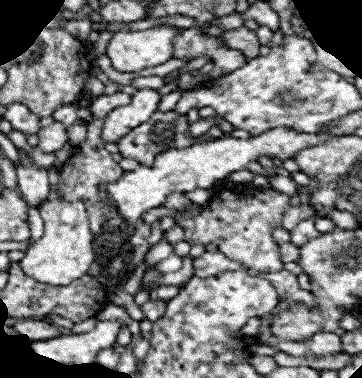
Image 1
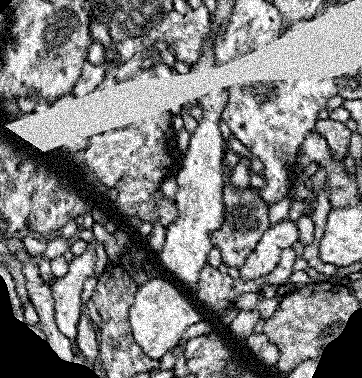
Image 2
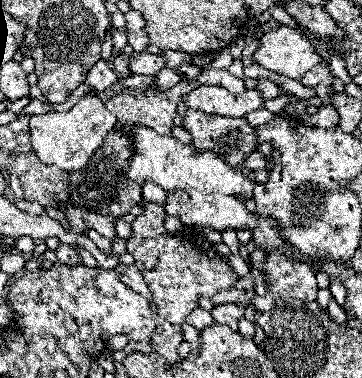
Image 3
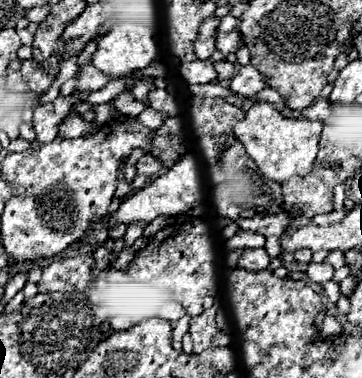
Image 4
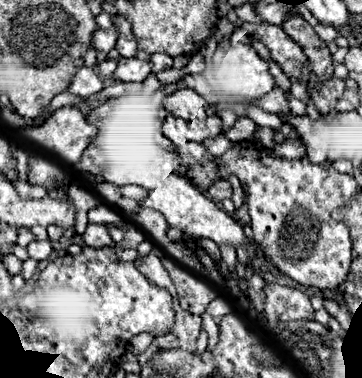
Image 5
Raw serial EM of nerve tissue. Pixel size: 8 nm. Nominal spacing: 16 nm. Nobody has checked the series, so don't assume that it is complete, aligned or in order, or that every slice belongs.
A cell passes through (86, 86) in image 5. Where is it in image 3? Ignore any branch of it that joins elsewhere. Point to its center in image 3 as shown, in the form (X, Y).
(100, 77)

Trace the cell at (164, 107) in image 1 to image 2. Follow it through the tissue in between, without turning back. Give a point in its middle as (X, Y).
(279, 211)

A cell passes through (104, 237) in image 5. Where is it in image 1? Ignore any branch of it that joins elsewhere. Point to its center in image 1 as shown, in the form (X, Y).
(153, 311)

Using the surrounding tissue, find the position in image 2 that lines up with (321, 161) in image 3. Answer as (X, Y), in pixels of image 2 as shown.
(277, 118)

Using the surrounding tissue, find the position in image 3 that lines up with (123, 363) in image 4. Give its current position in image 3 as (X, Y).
(245, 372)

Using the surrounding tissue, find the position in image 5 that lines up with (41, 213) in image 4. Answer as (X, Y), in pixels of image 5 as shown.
(313, 240)

